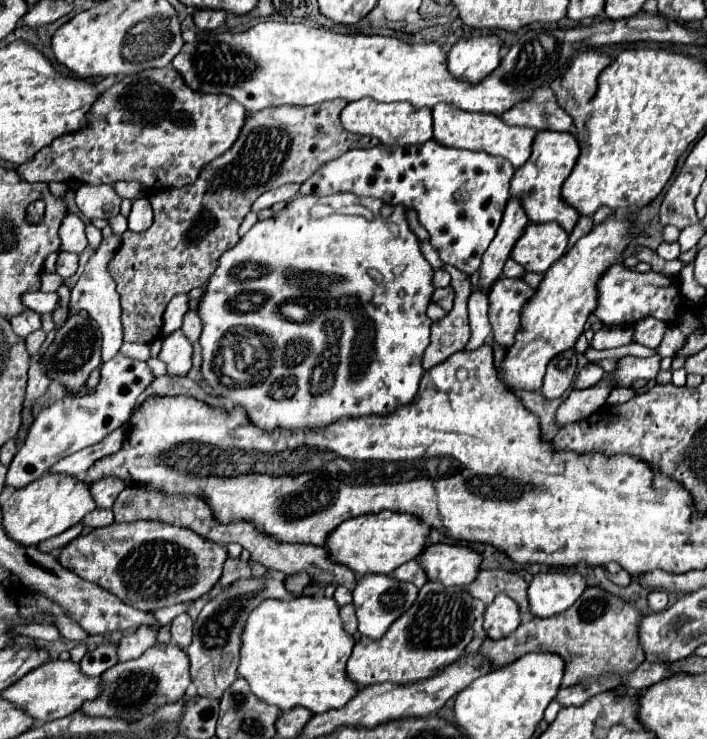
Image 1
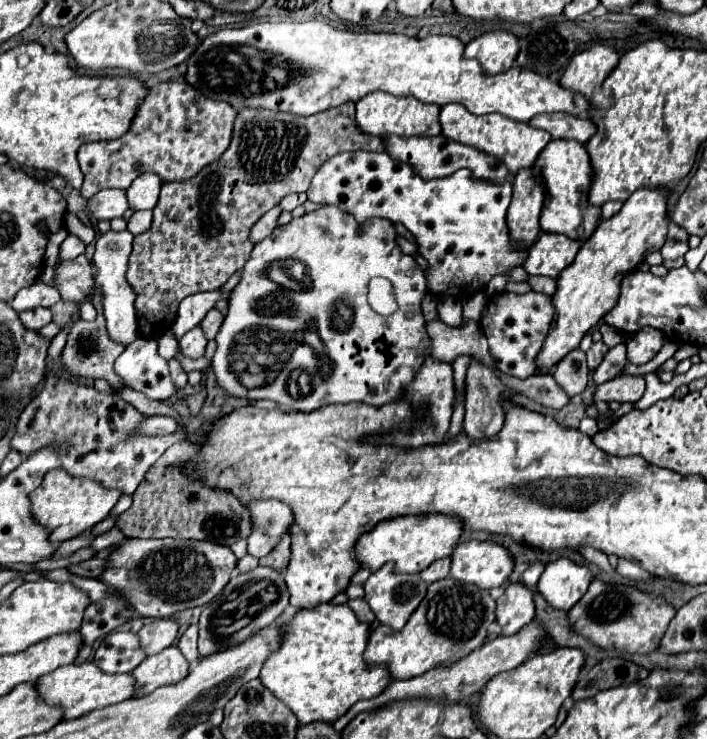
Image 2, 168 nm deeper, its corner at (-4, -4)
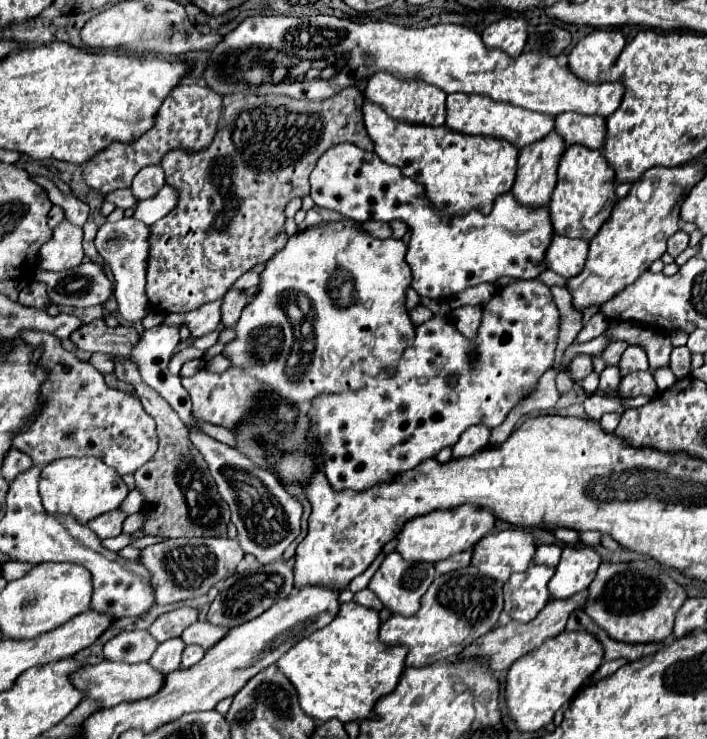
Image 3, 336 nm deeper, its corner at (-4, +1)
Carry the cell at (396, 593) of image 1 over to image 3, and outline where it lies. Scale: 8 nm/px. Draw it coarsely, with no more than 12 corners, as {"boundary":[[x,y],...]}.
{"boundary":[[386,556],[368,588],[392,614],[412,616],[432,562]]}

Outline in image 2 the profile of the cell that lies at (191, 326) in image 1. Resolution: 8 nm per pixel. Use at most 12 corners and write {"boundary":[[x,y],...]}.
{"boundary":[[212,309],[200,323],[206,339],[214,339],[224,311]]}

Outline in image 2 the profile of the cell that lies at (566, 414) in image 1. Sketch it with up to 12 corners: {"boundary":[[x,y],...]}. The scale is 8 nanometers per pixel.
{"boundary":[[618,375],[596,387],[598,401],[636,403],[644,377]]}

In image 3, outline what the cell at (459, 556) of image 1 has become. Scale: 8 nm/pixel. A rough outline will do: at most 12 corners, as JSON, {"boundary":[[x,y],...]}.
{"boundary":[[504,530],[474,546],[472,564],[506,582],[536,554],[528,530]]}

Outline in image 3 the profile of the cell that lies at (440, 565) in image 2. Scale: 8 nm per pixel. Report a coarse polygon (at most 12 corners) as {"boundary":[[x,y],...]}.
{"boundary":[[472,550],[454,554],[436,564],[436,574],[446,574],[470,564]]}

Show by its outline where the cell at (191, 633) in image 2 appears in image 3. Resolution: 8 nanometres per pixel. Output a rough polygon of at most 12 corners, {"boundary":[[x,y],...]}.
{"boundary":[[186,646],[182,668],[190,668],[204,658],[204,648]]}

